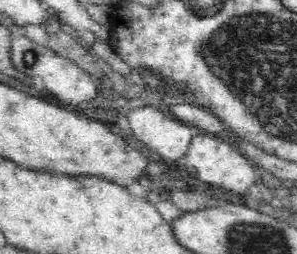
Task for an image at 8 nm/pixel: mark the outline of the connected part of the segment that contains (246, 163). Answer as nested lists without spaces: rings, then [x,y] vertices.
[[[201,131],[192,138],[182,161],[182,167],[186,176],[196,177],[204,183],[230,191],[236,196],[245,196],[248,188],[255,184],[258,177],[257,167],[234,146],[217,135]]]

